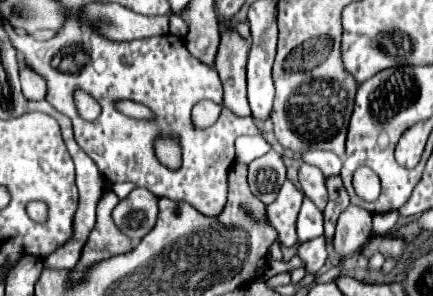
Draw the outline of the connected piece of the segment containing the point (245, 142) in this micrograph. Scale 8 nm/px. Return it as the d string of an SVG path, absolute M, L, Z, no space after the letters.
M241 136L235 142L235 150L237 150L235 160L249 164L251 160L255 160L259 156L265 156L271 150L271 146L263 136Z

